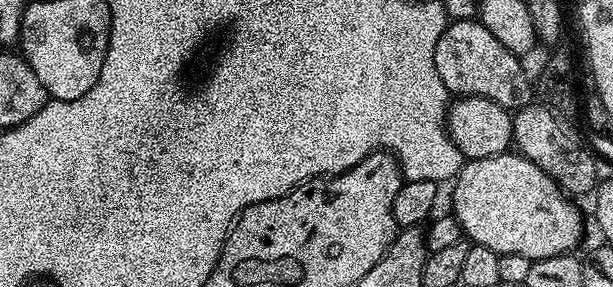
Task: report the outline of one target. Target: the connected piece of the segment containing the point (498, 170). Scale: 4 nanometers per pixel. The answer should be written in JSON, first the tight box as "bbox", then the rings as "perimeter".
{"bbox":[451,151,584,261],"perimeter":[[[507,151],[494,158],[467,161],[454,177],[452,186],[451,215],[458,218],[461,233],[472,244],[481,244],[500,254],[522,254],[522,258],[533,261],[554,258],[563,252],[571,253],[580,244],[584,224],[580,221],[579,210],[555,180],[521,154]]]}

